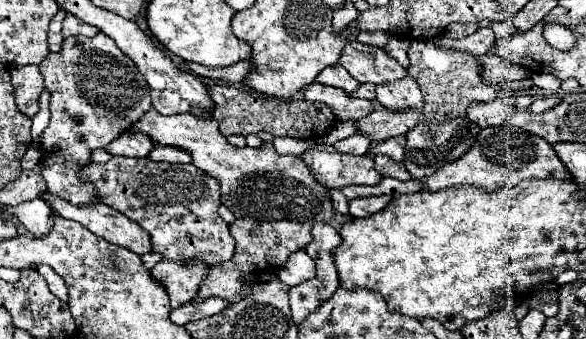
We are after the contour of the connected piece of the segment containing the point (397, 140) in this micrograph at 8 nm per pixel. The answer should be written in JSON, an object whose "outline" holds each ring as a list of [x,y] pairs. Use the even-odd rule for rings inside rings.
{"outline":[[[395,136],[395,138],[389,138],[389,140],[383,140],[379,144],[375,144],[369,154],[387,154],[389,158],[401,162],[403,160],[403,152],[405,152],[405,136]]]}

